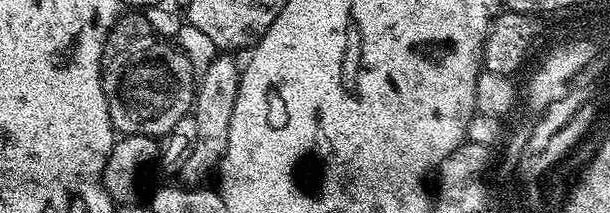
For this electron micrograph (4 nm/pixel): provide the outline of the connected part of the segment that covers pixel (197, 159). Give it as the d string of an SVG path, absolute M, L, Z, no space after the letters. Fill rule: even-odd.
M219 54L207 69L201 72L195 89L193 115L197 122L197 143L189 154L185 166L181 166L178 179L187 186L199 186L207 175L214 173L219 167L225 150L229 146L229 122L233 118L233 106L237 102L239 89L240 65L235 65L231 54Z

